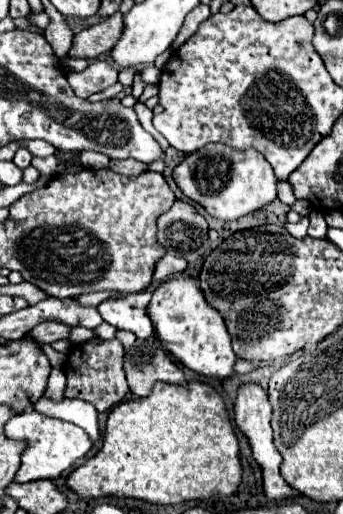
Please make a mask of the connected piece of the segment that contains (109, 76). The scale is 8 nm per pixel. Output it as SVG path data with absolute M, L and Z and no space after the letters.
M92 62L84 72L72 72L68 74L68 82L72 86L72 90L76 92L76 96L80 98L88 98L90 94L102 92L108 86L118 82L118 70L108 64L108 62Z

